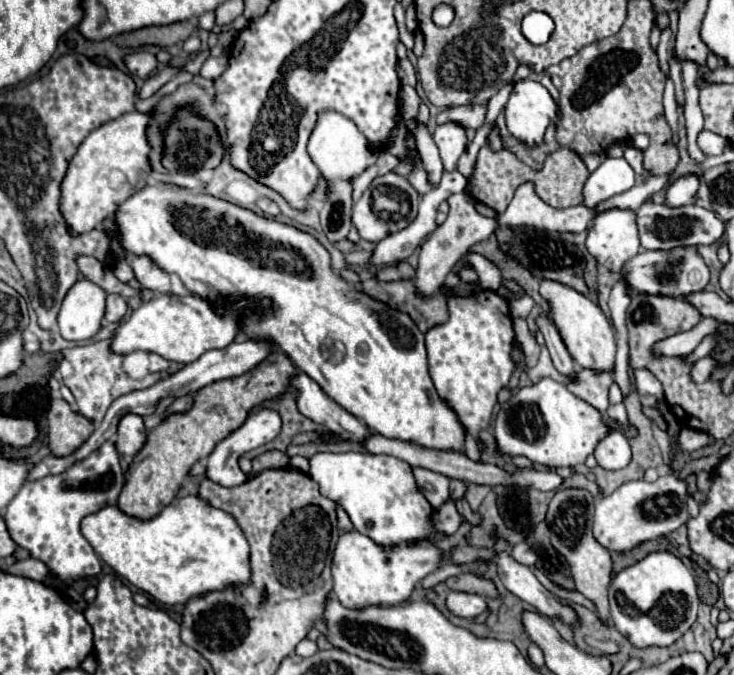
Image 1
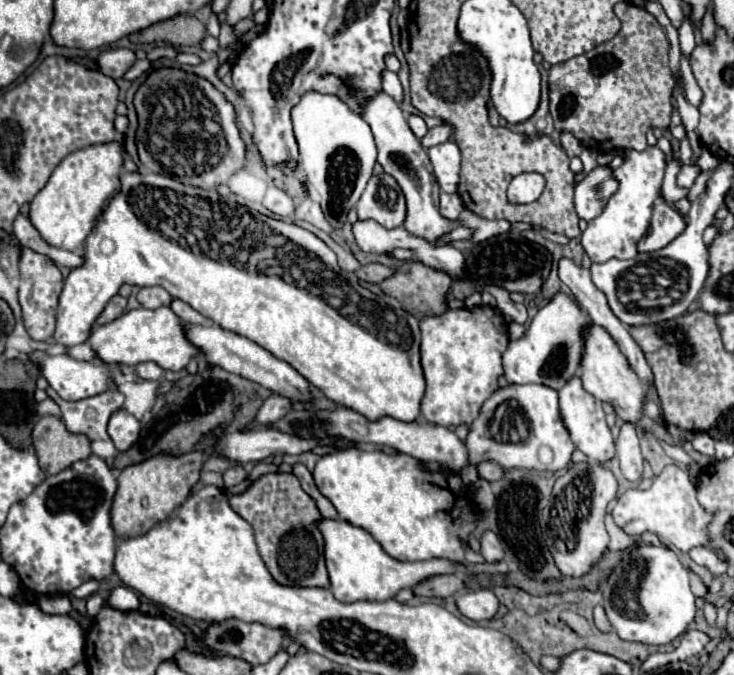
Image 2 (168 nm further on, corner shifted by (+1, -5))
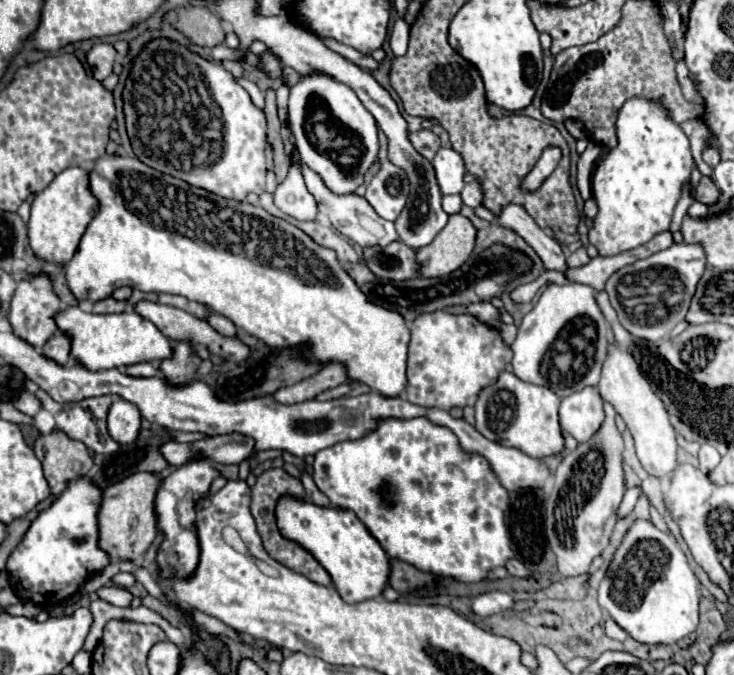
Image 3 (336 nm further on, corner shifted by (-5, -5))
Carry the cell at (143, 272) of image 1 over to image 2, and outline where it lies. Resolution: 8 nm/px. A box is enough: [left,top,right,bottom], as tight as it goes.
[172,300,210,324]

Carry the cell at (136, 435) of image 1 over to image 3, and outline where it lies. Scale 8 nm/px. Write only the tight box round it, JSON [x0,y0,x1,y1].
[108,400,140,444]

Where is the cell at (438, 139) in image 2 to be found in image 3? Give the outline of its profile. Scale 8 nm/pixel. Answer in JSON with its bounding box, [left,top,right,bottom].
[410,130,440,160]

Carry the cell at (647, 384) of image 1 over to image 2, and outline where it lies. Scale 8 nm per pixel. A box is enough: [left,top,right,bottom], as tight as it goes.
[558,258,652,386]

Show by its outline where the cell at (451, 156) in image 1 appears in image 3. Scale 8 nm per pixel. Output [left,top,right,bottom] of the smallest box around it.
[432,148,466,194]

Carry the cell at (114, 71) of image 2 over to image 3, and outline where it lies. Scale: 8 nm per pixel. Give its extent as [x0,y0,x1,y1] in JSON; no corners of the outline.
[86,44,118,80]

